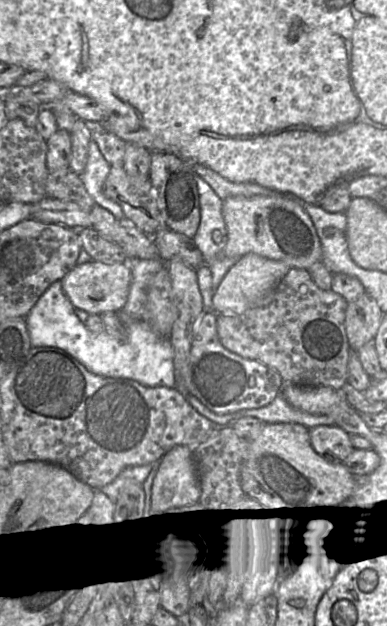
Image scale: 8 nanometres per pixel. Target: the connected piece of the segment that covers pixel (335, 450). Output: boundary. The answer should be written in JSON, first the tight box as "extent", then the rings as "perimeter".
{"extent":[309,425,354,463],"perimeter":[[[320,425],[309,429],[309,439],[317,454],[340,463],[354,450],[349,434],[336,425]]]}

